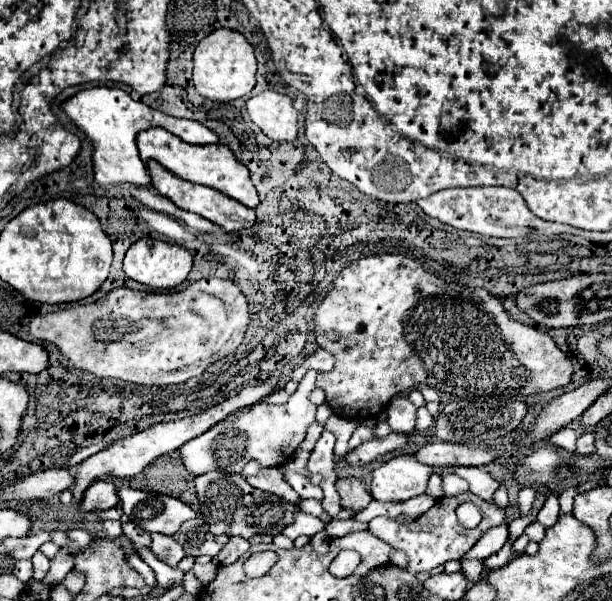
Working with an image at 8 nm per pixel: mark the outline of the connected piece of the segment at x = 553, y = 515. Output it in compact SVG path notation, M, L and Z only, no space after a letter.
M551 494L546 499L544 506L538 512L537 521L545 528L553 526L558 520L560 505L557 497L557 495Z

